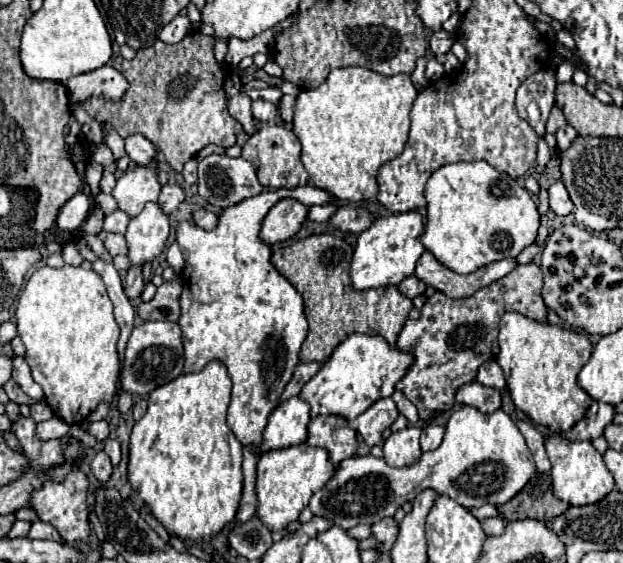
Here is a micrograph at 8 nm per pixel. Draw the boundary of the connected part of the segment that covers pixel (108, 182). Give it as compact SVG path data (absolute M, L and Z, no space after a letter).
M110 165L104 169L104 175L102 175L102 181L100 181L100 187L102 187L102 193L110 193L116 185L116 177L114 177L114 171L116 171L116 165Z

